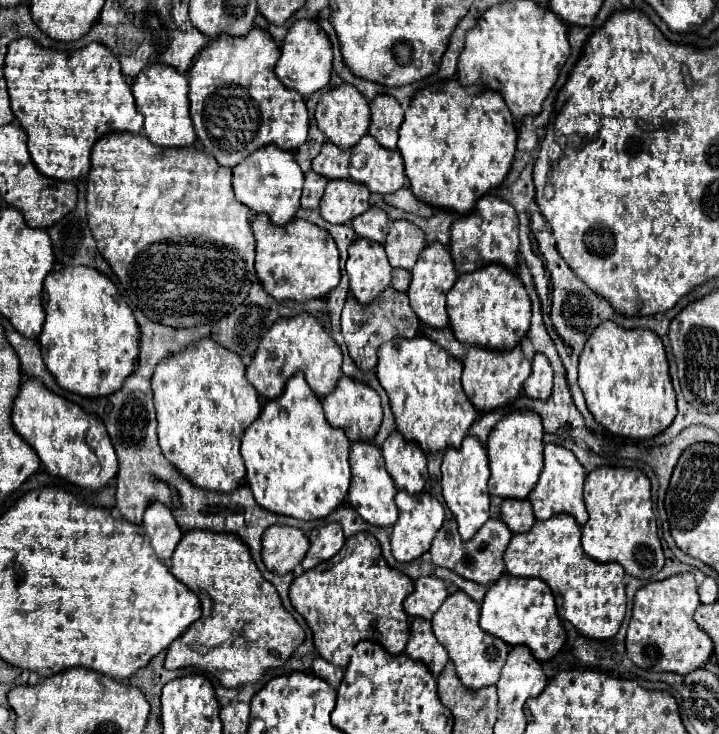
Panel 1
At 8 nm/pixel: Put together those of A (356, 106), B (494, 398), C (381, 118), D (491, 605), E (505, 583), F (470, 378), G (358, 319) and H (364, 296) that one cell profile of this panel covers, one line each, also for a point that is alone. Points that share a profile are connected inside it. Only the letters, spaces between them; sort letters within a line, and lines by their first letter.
A
B F
C
D E
G
H

